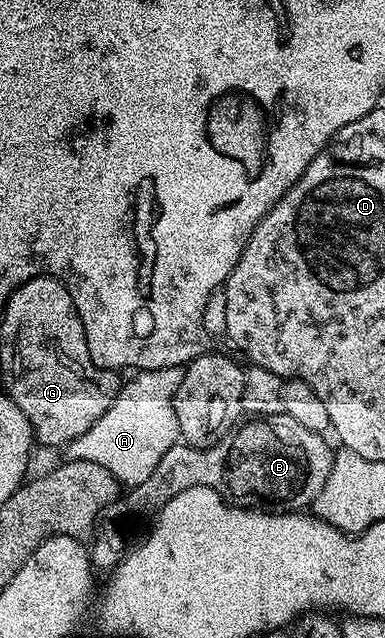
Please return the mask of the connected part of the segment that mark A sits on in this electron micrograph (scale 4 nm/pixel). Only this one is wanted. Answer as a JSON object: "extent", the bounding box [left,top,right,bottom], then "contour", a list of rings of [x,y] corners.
{"extent":[66,367,184,487],"contour":[[[181,367],[165,369],[145,369],[123,382],[120,393],[110,403],[106,415],[86,431],[86,435],[78,435],[66,447],[71,460],[96,463],[110,471],[110,475],[121,486],[135,487],[150,479],[154,467],[170,447],[180,441],[178,419],[174,415],[174,395],[184,378]]]}

